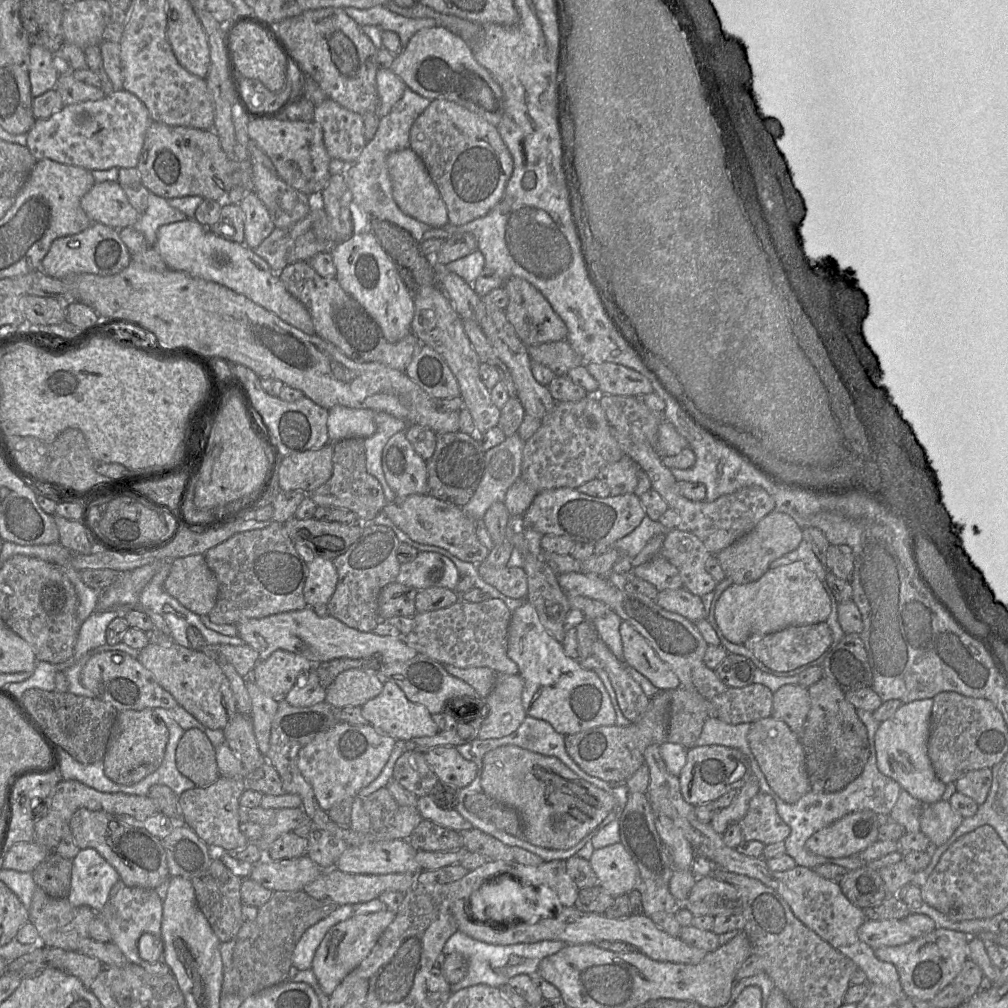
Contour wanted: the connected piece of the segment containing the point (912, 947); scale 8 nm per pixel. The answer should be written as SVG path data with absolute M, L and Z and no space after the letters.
M937 927L905 944L882 946L874 952L878 959L895 965L906 997L930 1001L961 971L968 959L969 938L964 932Z

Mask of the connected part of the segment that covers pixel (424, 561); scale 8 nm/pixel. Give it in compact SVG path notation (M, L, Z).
M419 551L416 558L401 564L396 582L418 591L430 587L456 589L460 574L455 564L436 552Z

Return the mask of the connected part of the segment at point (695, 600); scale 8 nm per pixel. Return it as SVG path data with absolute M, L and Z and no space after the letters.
M684 587L658 592L656 602L661 608L680 614L693 623L705 618L700 596L692 594Z

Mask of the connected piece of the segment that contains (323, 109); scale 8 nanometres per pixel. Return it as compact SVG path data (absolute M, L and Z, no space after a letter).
M327 98L315 106L313 121L320 124L325 149L331 159L355 163L366 141L363 118Z

